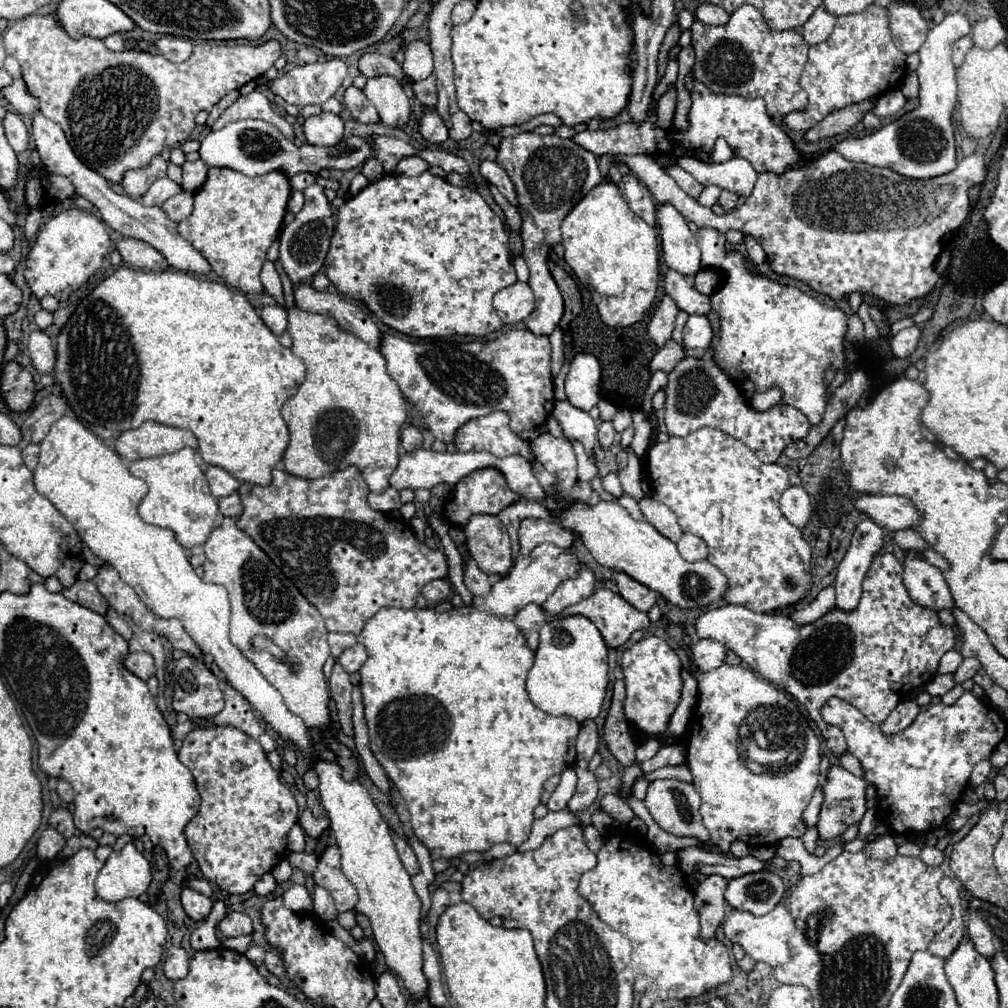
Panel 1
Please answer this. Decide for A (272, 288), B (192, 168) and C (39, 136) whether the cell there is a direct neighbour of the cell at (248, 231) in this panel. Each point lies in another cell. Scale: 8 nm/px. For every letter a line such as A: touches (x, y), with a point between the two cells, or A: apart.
A: touches (259, 276)
B: touches (204, 181)
C: touches (194, 248)

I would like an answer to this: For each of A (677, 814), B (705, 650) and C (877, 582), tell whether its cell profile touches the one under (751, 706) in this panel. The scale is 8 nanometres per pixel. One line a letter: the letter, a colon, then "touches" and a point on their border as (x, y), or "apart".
A: touches (702, 817)
B: touches (697, 666)
C: touches (782, 688)

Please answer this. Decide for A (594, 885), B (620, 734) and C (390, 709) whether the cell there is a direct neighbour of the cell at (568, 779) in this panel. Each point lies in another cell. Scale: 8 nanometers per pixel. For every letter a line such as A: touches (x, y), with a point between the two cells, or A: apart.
A: apart
B: apart
C: touches (565, 769)

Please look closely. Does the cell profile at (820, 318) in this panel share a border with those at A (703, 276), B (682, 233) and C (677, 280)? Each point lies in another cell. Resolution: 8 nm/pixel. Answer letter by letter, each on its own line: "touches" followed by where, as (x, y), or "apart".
A: touches (721, 277)
B: touches (699, 249)
C: touches (710, 303)

